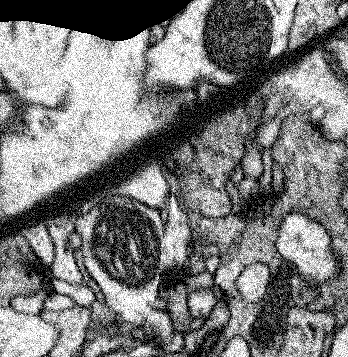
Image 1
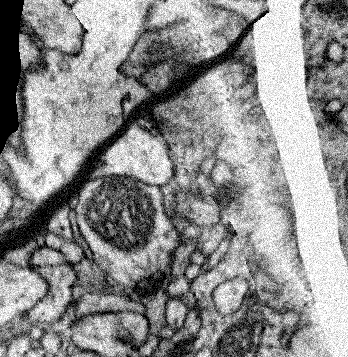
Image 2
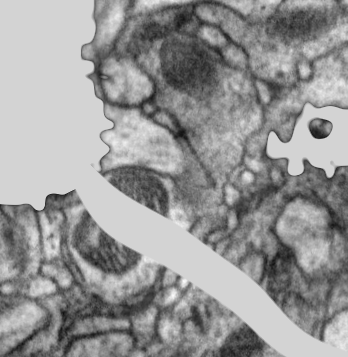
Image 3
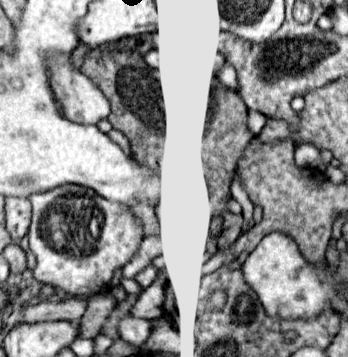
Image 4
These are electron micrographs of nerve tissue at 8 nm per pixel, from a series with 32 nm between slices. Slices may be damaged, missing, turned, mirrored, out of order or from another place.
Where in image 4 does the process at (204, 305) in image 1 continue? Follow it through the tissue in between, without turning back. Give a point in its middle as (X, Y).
(134, 328)

